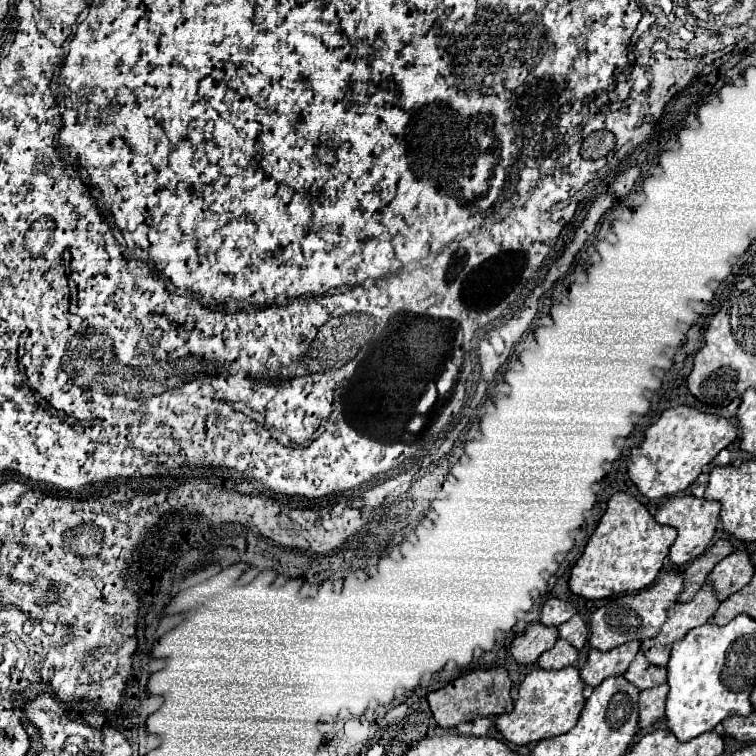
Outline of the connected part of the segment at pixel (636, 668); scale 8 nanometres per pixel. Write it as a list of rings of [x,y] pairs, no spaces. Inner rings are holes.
[[[639,651],[635,661],[629,665],[629,669],[627,669],[627,673],[623,677],[627,681],[631,681],[639,691],[643,691],[643,689],[651,689],[651,687],[657,687],[657,685],[665,683],[667,673],[665,673],[665,667],[649,665],[645,655]]]

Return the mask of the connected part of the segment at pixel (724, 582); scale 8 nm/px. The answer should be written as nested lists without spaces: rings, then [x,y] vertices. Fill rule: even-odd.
[[[737,551],[715,565],[715,569],[707,577],[707,583],[713,585],[713,593],[717,595],[717,599],[725,601],[729,595],[743,589],[751,581],[753,573],[755,567],[751,565],[749,553]]]

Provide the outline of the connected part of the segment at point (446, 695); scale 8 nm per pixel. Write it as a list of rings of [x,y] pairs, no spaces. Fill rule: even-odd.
[[[503,667],[477,669],[457,677],[439,691],[431,691],[427,695],[427,703],[435,721],[443,729],[453,729],[463,721],[473,721],[475,717],[497,717],[503,713],[511,713],[513,701],[509,693],[511,693],[511,679],[507,669]]]

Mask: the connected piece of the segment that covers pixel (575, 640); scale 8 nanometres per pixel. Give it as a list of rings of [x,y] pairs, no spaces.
[[[579,613],[575,617],[571,617],[571,621],[559,625],[557,631],[559,631],[559,639],[569,641],[575,649],[581,649],[585,645],[587,637],[589,637],[589,631],[587,631],[587,627],[585,627],[585,623],[583,623]]]

